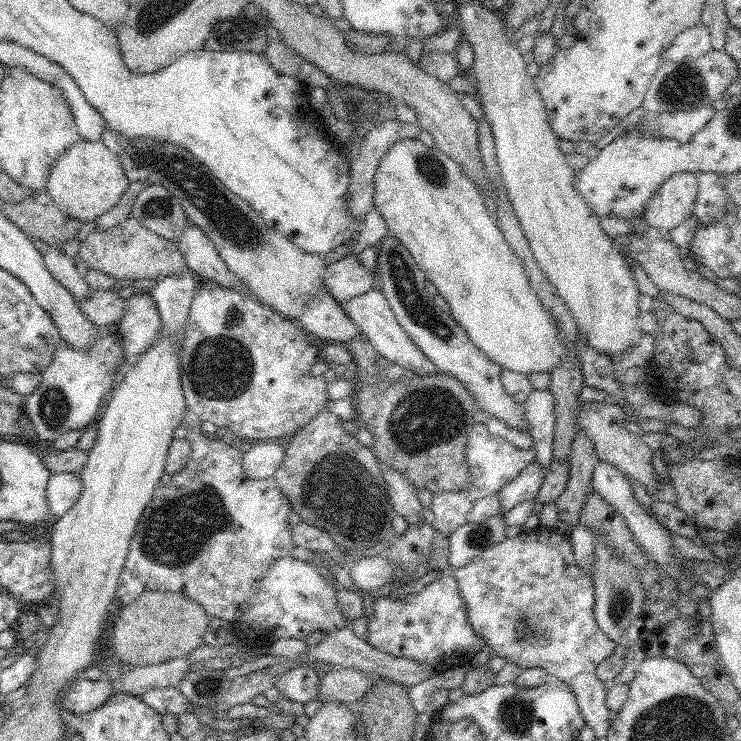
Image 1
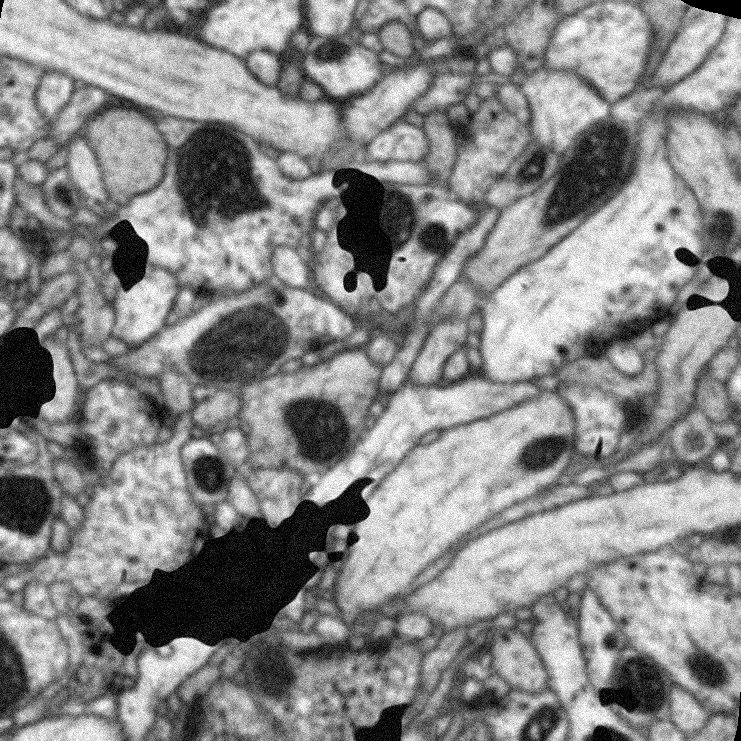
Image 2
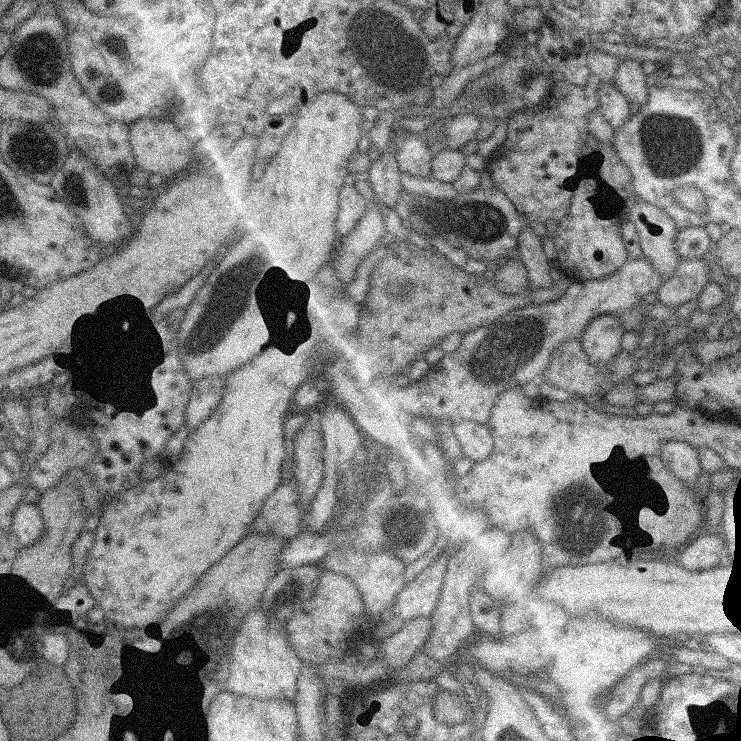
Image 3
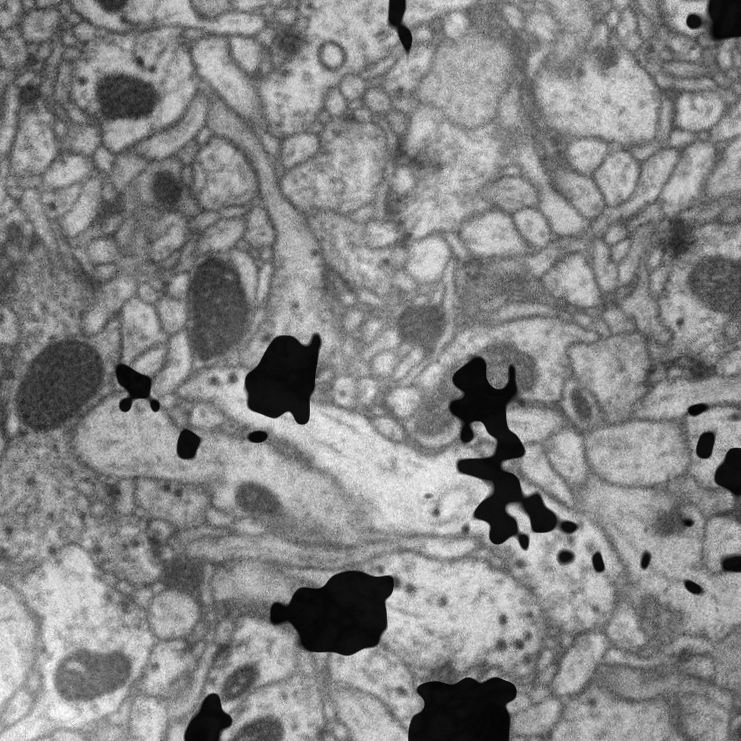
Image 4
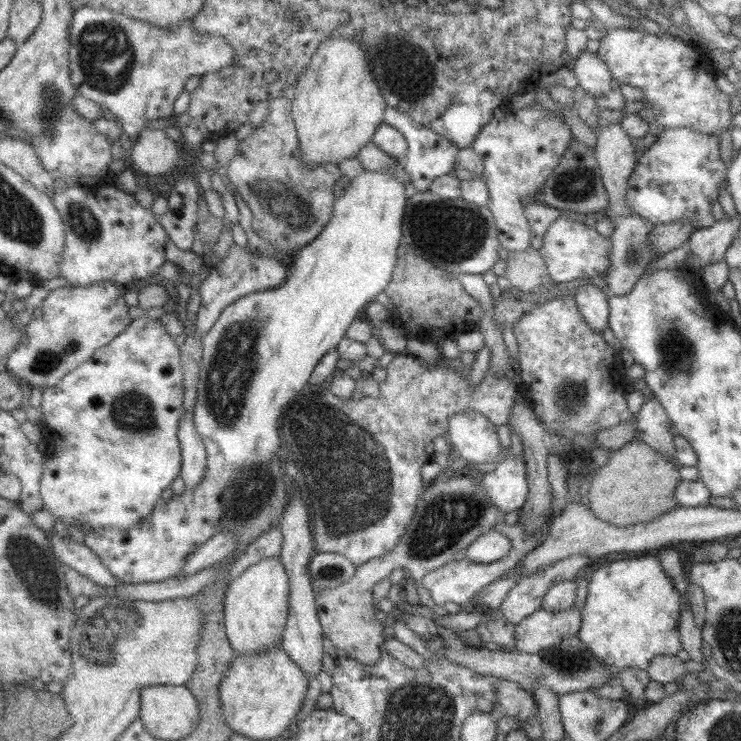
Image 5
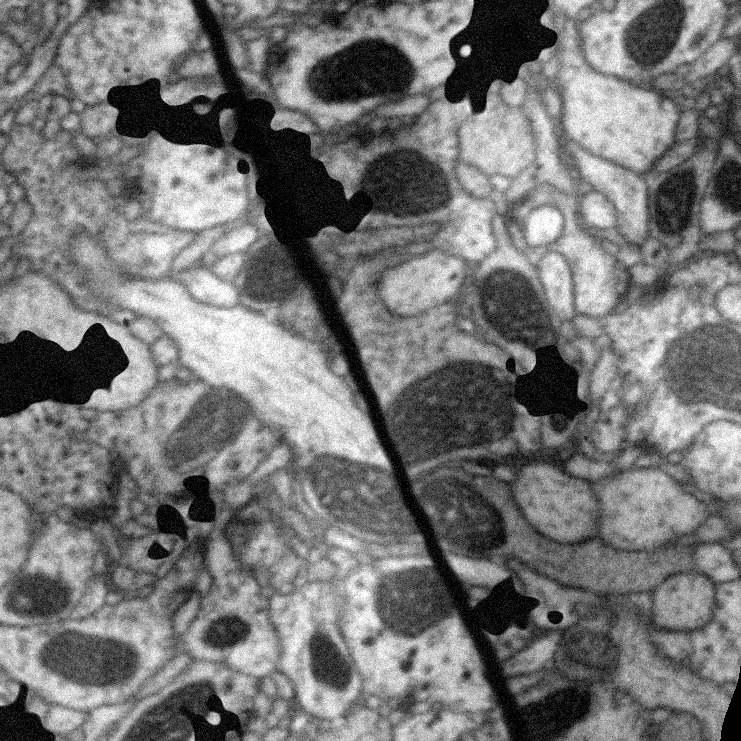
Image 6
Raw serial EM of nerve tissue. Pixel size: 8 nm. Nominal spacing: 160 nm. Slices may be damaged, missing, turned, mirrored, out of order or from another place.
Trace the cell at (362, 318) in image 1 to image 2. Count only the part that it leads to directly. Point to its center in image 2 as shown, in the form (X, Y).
(445, 338)

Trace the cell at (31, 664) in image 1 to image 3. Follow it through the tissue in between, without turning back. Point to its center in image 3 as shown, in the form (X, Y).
(740, 650)

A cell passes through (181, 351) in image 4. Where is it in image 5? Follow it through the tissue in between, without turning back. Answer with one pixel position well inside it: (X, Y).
(374, 160)

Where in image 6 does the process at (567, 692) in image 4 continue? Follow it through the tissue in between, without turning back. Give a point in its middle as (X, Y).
(538, 654)

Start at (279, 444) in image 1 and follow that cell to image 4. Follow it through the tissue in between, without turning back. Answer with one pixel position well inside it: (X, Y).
(427, 259)

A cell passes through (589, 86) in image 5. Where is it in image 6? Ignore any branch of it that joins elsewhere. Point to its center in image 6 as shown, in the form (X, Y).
(99, 120)

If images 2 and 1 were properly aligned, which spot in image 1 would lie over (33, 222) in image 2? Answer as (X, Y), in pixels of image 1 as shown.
(236, 713)

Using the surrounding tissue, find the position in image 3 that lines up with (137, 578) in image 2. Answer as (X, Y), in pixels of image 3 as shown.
(537, 102)

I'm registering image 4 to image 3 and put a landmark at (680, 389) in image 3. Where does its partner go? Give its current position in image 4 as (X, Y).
(359, 56)

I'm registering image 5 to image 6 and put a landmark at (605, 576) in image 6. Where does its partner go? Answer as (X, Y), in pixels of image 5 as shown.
(199, 639)

